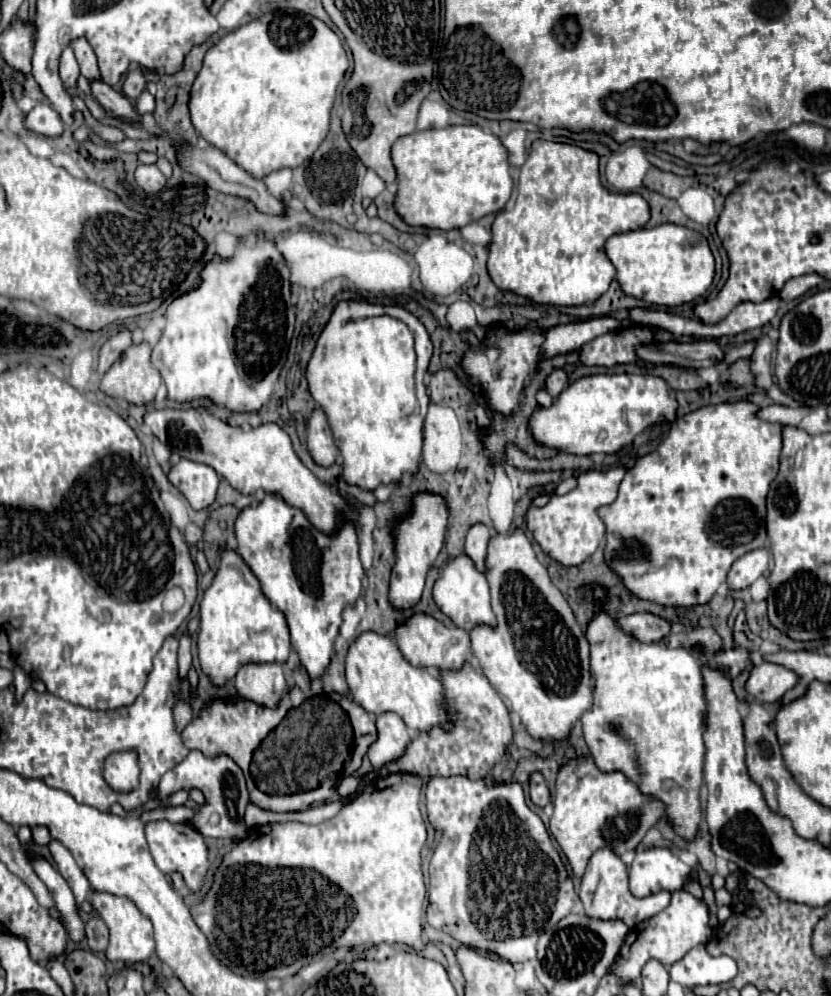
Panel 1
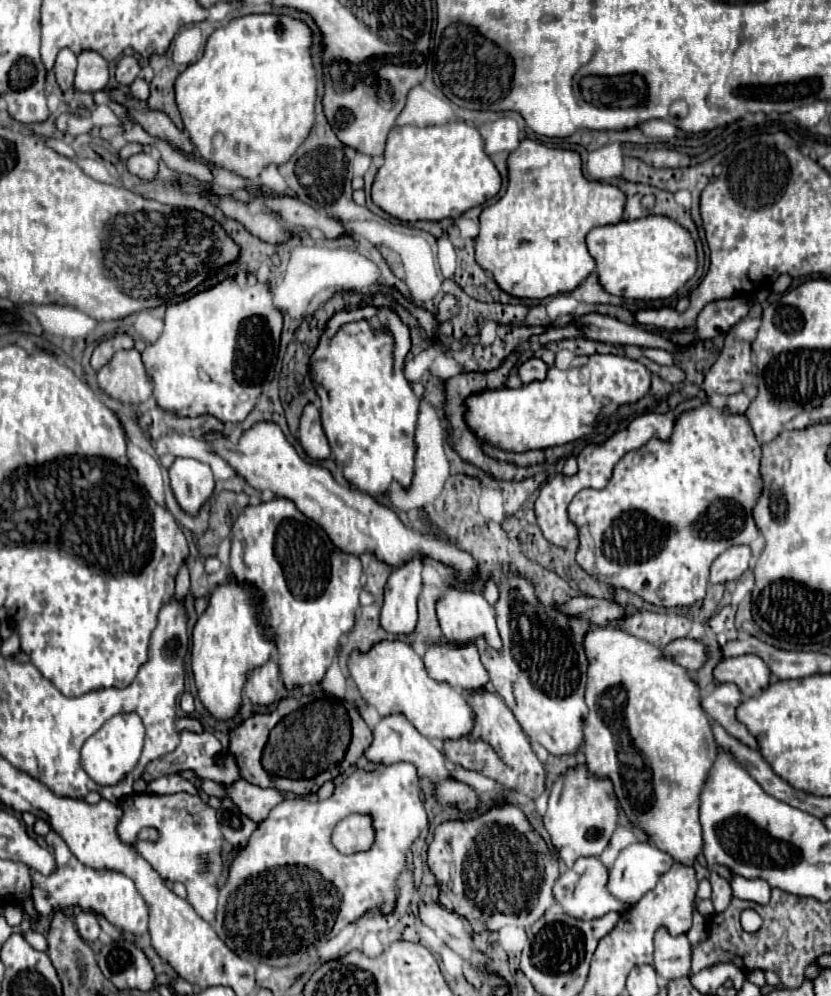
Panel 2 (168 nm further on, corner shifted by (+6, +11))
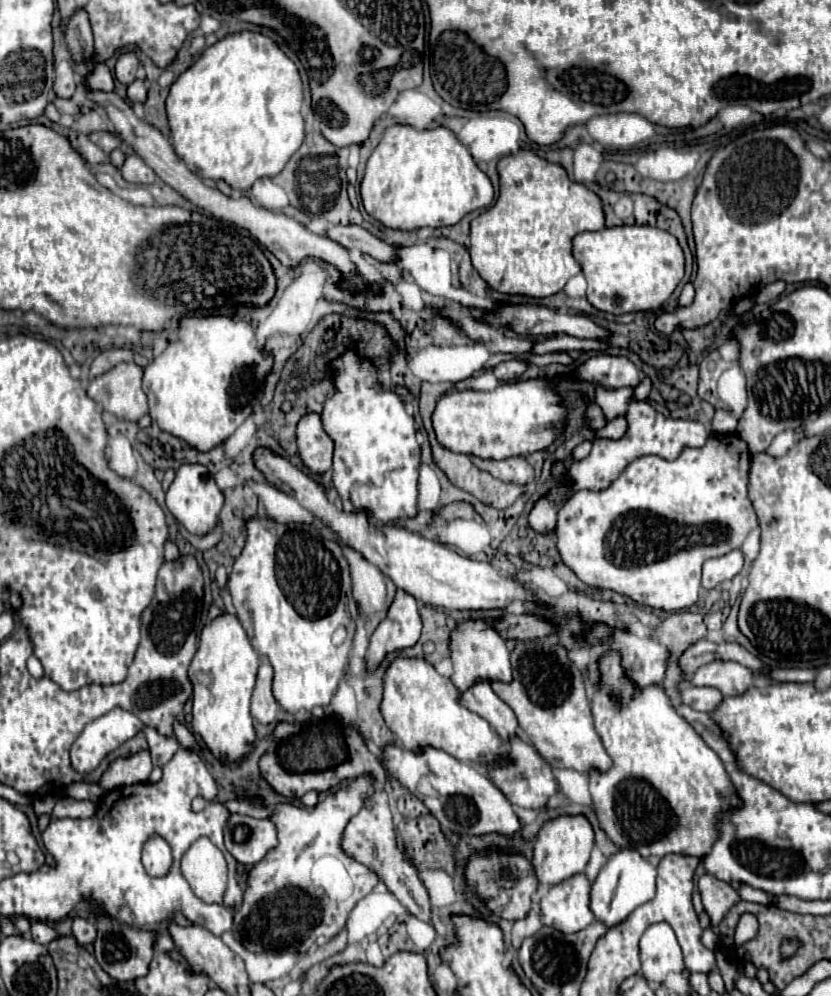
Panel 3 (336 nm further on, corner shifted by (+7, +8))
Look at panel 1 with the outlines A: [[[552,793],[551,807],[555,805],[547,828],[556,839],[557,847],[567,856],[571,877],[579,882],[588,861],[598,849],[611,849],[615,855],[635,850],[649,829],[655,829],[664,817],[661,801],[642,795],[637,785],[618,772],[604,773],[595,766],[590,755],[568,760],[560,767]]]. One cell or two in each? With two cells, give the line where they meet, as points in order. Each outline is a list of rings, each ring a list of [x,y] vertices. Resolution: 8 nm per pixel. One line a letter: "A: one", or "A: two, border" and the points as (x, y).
A: one

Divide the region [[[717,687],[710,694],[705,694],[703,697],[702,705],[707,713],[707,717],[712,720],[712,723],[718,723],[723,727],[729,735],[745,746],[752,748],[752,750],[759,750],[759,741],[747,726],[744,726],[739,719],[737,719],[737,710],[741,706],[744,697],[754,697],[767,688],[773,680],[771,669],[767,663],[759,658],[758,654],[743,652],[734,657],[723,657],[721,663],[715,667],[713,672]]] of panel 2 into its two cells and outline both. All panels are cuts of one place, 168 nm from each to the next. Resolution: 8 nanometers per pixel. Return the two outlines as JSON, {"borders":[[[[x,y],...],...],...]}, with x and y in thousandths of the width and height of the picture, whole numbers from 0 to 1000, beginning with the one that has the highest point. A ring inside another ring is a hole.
{"borders":[[[[898,655],[883,660],[871,659],[868,666],[860,670],[858,678],[863,687],[881,686],[881,688],[887,688],[890,696],[893,696],[895,700],[911,699],[911,697],[913,697],[917,692],[923,691],[930,683],[928,672],[923,669],[923,666],[921,666],[917,661],[913,661],[912,657]]],[[[864,686],[858,695],[847,698],[845,708],[858,727],[866,727],[882,741],[905,753],[913,753],[911,741],[887,722],[887,713],[894,703],[895,699],[887,688]]]]}

